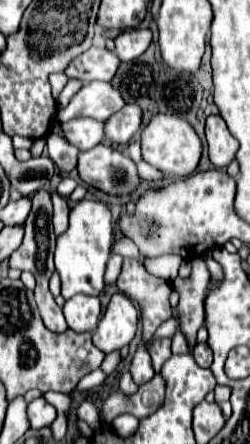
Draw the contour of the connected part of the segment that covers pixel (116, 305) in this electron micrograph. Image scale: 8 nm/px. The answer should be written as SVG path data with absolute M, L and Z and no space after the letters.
M117 292L111 296L109 308L105 310L103 318L97 324L97 330L93 332L93 344L105 354L121 350L133 340L137 332L137 322L139 312L135 304L125 294Z

